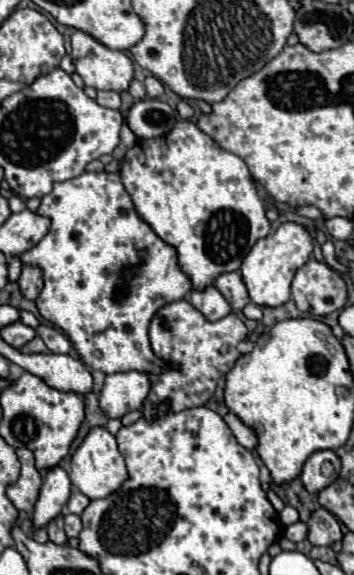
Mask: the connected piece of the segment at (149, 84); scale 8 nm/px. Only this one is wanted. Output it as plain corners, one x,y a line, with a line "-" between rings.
148,75
148,77
144,79
144,87
146,87
146,95
148,95
150,99
162,97
162,93
164,93
162,83
160,83
156,77
152,77
152,75

